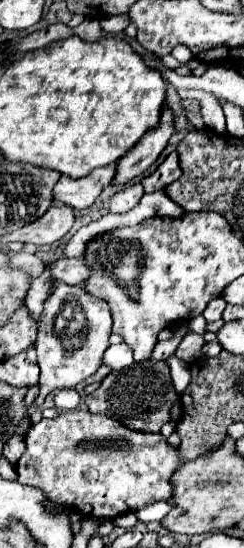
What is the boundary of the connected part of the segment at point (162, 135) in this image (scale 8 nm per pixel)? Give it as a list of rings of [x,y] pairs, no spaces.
[[[163,106],[163,122],[159,122],[159,130],[151,130],[151,134],[139,140],[139,146],[135,146],[135,150],[129,150],[119,160],[113,182],[117,184],[129,182],[131,178],[147,170],[157,160],[157,156],[163,152],[173,132],[175,132],[175,114],[169,106]]]

